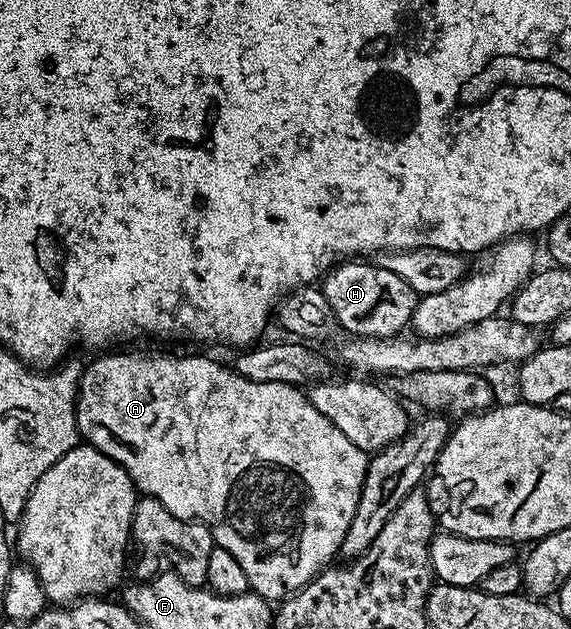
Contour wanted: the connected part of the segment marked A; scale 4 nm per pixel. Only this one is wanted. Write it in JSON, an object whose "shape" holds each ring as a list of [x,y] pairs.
{"shape":[[[130,352],[104,355],[108,354],[97,355],[100,357],[92,365],[89,363],[81,376],[76,400],[77,430],[87,443],[130,474],[137,493],[153,496],[162,502],[162,506],[166,506],[174,518],[198,520],[208,527],[215,547],[230,550],[230,554],[234,554],[234,559],[241,564],[249,589],[269,602],[279,602],[289,594],[299,592],[335,561],[332,559],[337,559],[343,538],[354,519],[370,456],[354,446],[354,442],[350,442],[350,438],[346,438],[346,434],[342,434],[342,430],[338,430],[338,426],[334,426],[326,414],[318,414],[299,387],[282,382],[251,381],[229,367],[223,368],[208,356],[134,356]]]}

